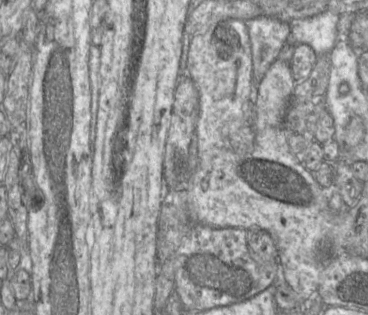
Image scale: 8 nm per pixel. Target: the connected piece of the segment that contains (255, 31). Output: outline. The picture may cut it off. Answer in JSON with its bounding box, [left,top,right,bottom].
[245,16,291,103]

